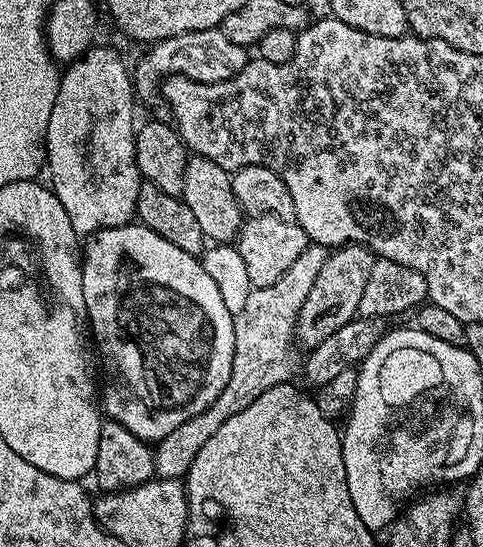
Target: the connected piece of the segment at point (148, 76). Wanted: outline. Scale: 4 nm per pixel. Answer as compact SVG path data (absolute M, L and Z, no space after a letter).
M213 27L205 31L186 32L154 42L150 49L133 67L132 84L140 95L149 95L158 90L164 77L180 76L195 82L225 82L244 69L249 60L248 50L233 43L222 28Z

